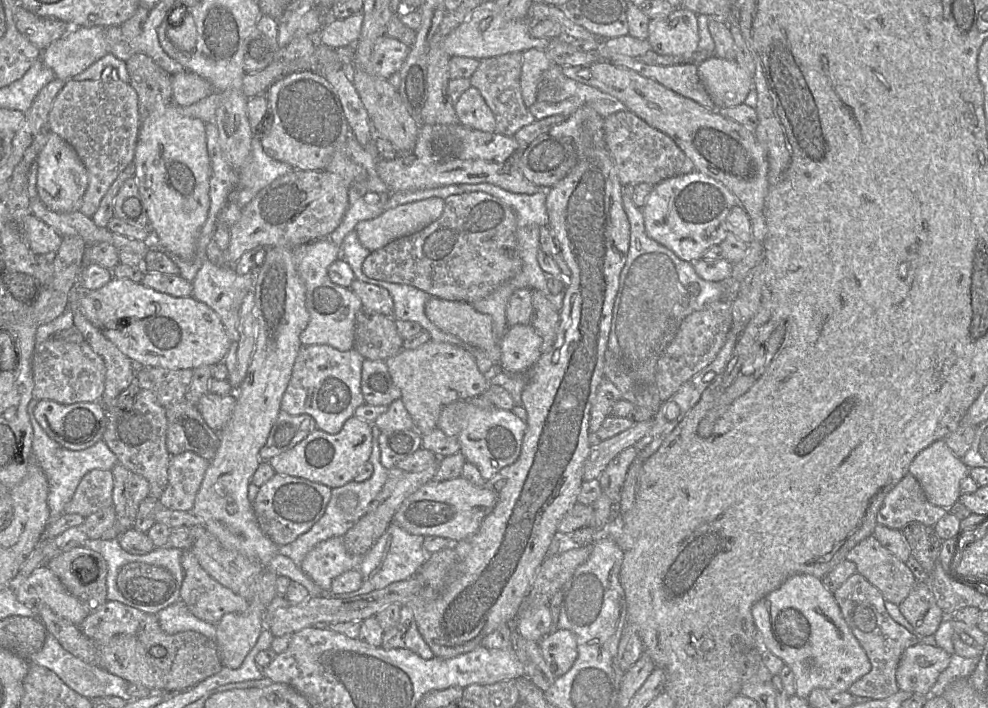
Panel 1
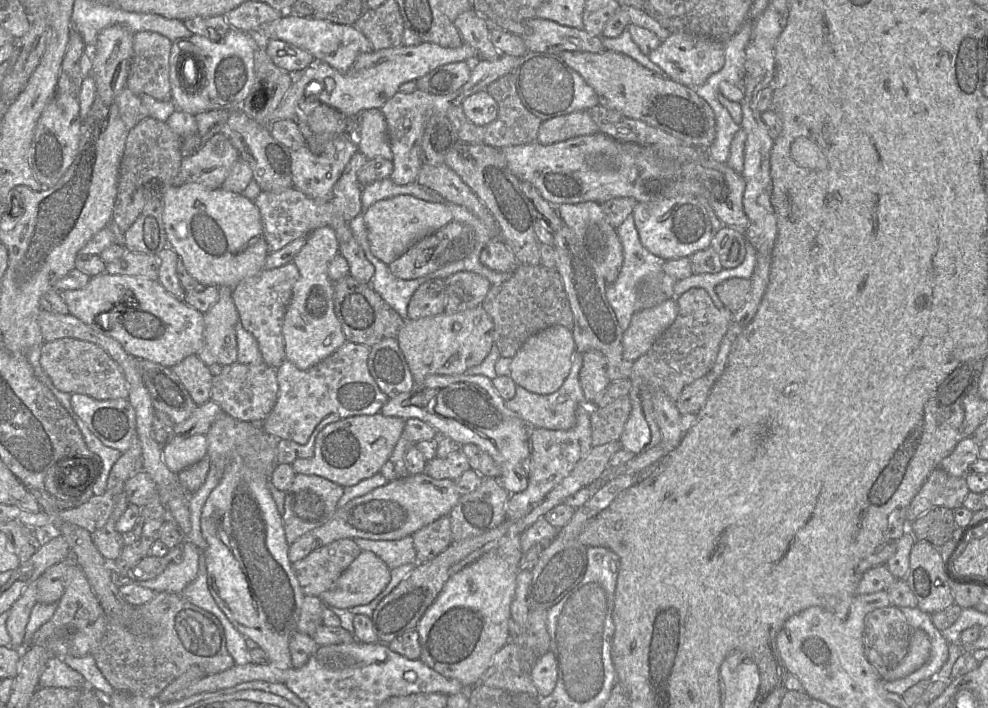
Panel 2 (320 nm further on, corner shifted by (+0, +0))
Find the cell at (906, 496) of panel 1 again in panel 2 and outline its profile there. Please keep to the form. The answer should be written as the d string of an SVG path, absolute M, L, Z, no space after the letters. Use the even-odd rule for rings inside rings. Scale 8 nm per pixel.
M936 468L911 501L906 520L911 523L934 507L947 507L952 510L960 508L969 492L965 476L955 477L941 468Z

